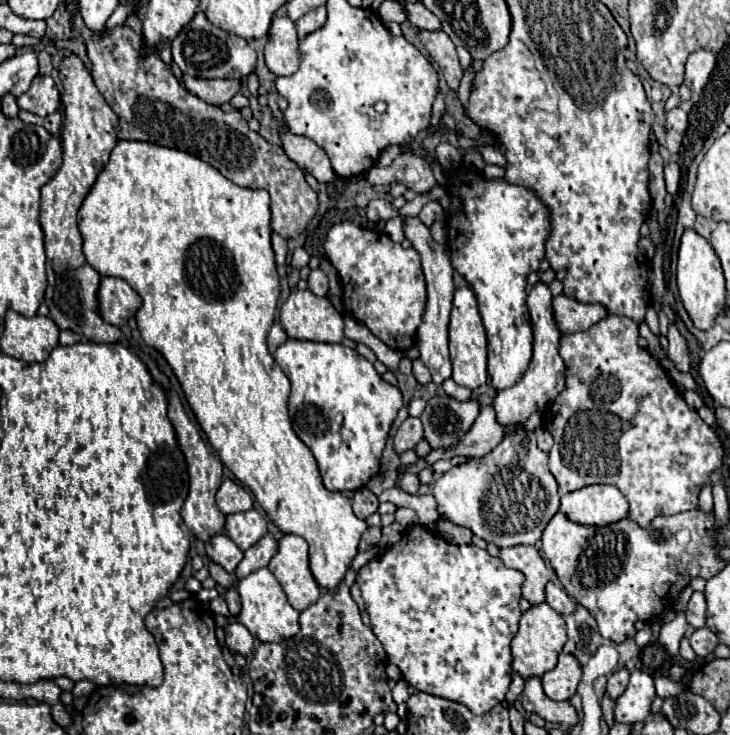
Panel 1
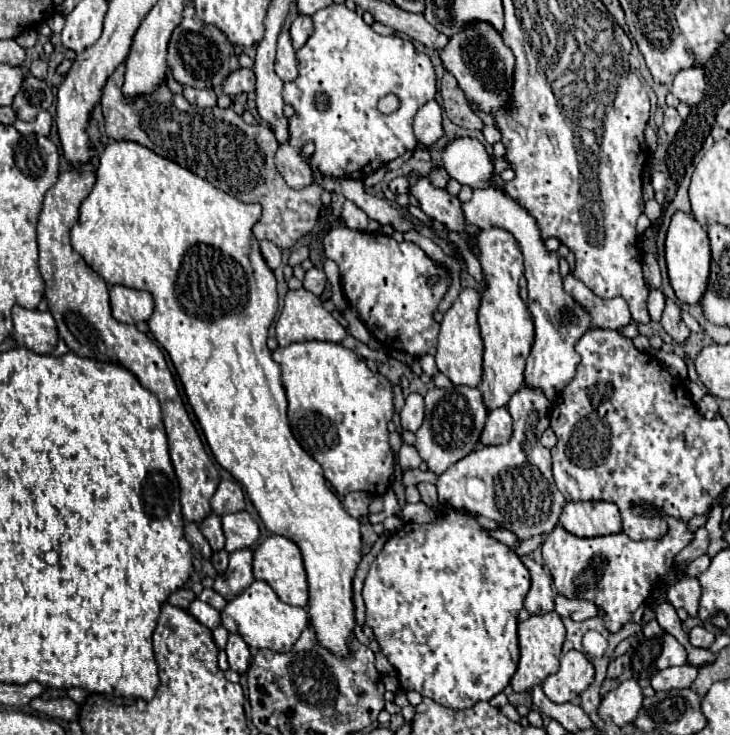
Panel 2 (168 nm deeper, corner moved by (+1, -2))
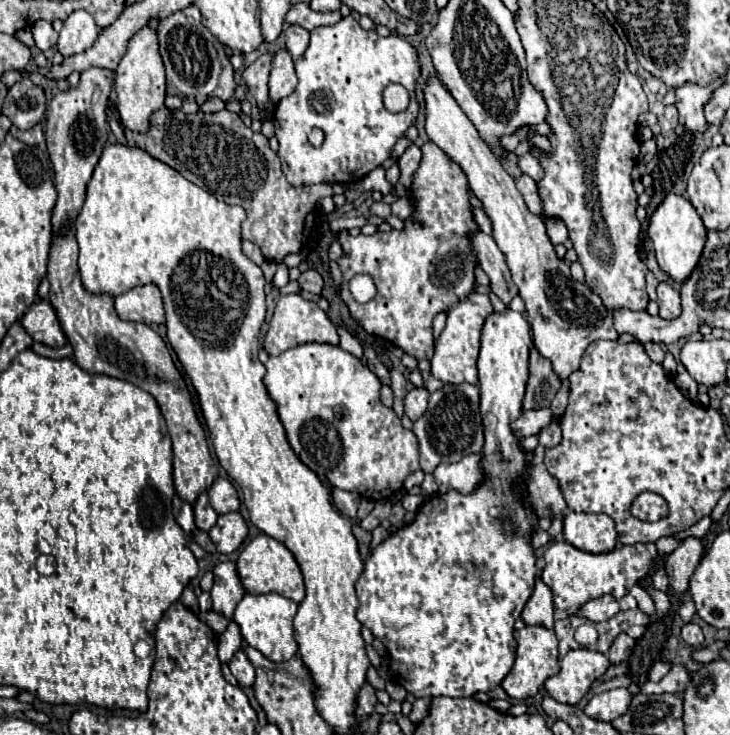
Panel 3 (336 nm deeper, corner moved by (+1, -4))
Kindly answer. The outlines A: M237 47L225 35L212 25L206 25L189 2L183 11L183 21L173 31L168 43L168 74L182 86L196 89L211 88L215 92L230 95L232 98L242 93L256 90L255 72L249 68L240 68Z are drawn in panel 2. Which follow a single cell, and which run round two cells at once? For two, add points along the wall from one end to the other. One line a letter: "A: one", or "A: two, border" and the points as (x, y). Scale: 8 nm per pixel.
A: two, border (239, 68), (233, 70), (219, 84), (219, 91)

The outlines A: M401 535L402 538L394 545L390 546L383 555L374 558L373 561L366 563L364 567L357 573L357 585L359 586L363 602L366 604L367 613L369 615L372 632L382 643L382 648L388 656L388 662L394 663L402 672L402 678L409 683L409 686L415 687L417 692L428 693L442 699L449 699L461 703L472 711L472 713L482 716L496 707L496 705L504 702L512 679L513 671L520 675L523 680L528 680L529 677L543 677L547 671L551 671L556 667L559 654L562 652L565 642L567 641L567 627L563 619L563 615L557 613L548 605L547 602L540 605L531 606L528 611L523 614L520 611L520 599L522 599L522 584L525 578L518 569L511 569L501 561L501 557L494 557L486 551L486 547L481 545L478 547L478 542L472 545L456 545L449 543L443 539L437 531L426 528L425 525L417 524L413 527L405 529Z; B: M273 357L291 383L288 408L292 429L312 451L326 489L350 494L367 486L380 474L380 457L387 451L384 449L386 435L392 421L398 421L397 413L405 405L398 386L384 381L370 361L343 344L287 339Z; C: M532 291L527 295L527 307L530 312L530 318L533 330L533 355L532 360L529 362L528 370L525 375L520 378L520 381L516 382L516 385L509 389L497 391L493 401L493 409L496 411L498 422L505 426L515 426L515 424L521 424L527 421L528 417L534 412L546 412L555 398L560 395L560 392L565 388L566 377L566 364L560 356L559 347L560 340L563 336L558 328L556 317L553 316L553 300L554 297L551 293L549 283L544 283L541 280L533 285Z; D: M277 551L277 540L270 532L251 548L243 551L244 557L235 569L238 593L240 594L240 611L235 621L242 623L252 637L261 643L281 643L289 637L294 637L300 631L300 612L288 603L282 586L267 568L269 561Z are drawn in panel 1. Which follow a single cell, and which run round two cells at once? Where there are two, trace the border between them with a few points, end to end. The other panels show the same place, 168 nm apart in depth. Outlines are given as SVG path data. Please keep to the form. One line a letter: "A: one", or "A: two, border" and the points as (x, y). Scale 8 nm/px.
A: two, border (523, 614), (519, 619), (516, 633), (510, 642), (511, 667), (513, 670)
B: one
C: one
D: two, border (266, 567), (258, 568), (238, 581)

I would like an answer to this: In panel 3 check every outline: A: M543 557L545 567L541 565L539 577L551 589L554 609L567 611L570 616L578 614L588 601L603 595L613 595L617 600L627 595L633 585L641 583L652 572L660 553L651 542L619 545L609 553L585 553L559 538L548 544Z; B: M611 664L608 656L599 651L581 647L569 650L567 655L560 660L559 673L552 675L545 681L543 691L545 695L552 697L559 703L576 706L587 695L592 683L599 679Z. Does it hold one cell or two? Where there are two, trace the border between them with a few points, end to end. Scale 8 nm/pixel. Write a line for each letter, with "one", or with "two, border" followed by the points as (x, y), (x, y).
A: one
B: one

